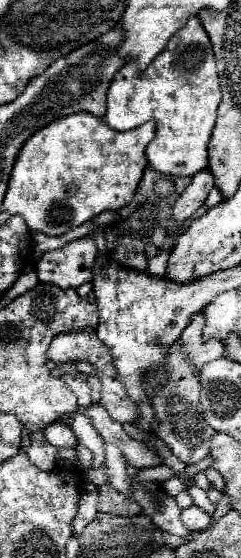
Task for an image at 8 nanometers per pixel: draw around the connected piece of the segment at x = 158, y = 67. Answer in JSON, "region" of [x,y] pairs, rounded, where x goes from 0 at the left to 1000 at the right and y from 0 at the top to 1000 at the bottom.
{"region":[[[784,30],[734,66],[759,70],[759,113],[718,113],[734,81],[701,81],[701,88],[635,106],[602,127],[568,124],[552,109],[510,116],[461,145],[427,217],[485,235],[527,235],[635,213],[651,220],[651,242],[610,263],[618,296],[685,314],[793,317],[859,299],[859,256],[892,228],[917,163],[876,73],[826,30]]]}

